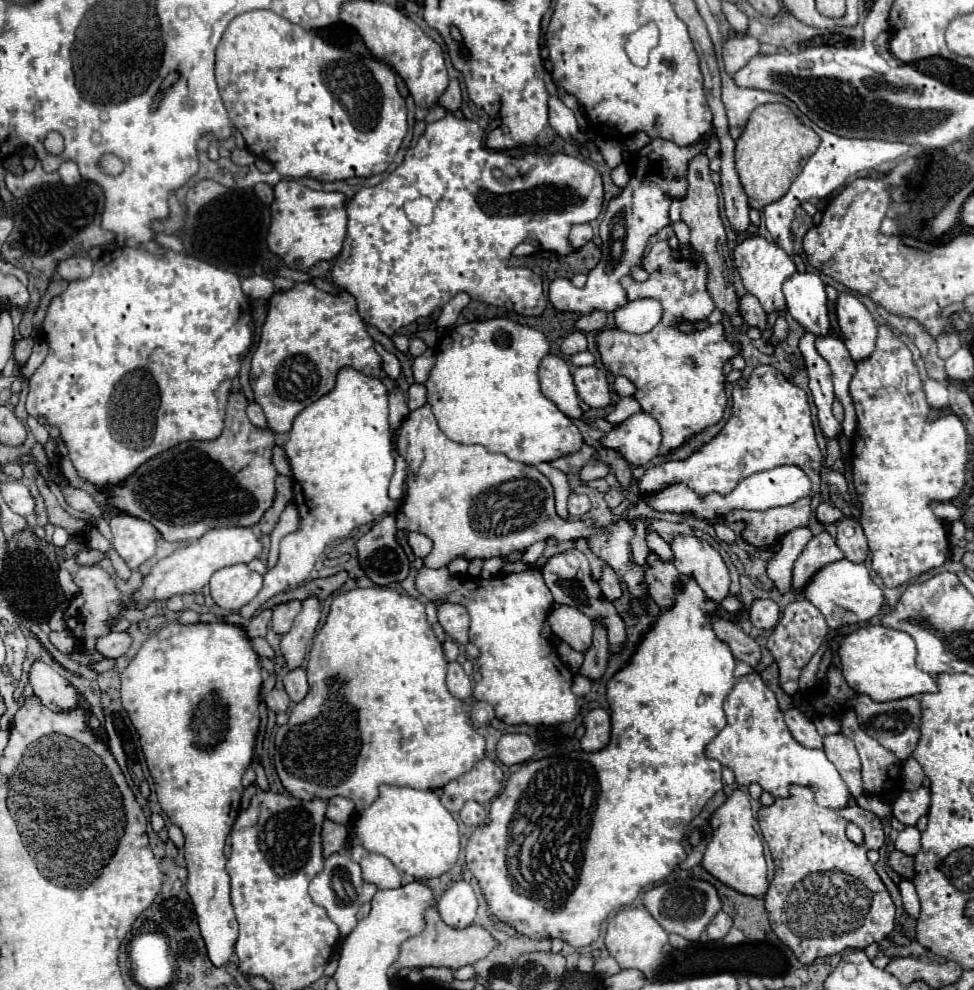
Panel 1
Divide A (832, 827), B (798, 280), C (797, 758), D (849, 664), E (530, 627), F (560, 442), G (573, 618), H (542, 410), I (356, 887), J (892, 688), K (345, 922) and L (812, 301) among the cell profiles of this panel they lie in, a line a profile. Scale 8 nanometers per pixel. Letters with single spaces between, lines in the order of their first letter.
A
B L
C
D J
E
F H
G
I K

